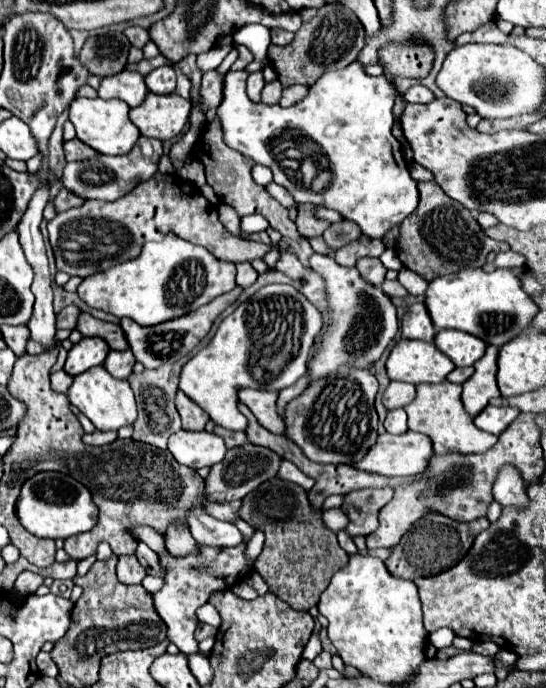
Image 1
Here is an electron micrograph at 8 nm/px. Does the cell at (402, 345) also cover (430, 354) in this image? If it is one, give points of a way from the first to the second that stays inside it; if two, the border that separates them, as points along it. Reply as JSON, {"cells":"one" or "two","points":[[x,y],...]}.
{"cells":"one","points":[[416,349]]}

